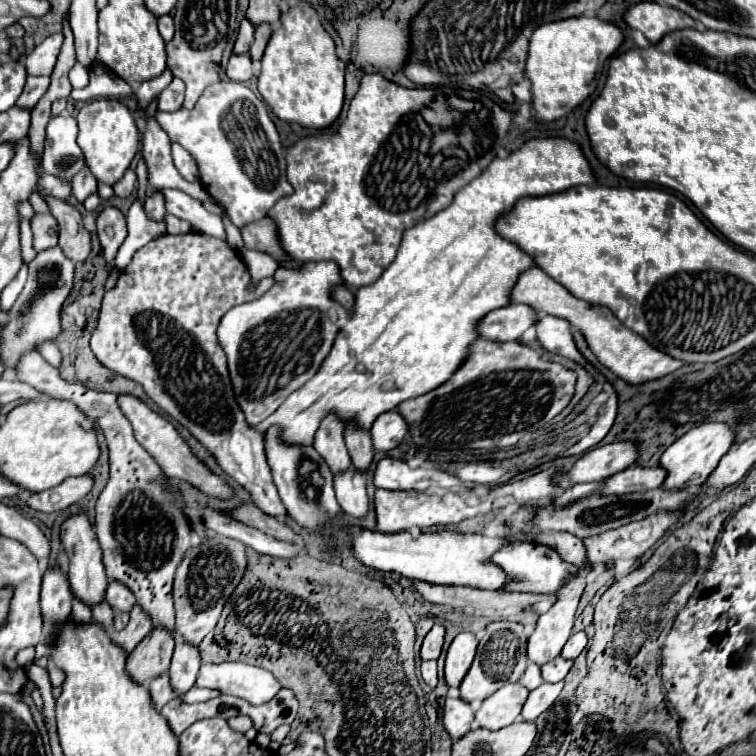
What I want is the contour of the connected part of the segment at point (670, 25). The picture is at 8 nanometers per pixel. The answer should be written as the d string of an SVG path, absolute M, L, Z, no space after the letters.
M640 1L634 7L630 7L624 13L624 21L628 27L640 29L650 43L658 43L660 37L674 29L684 29L684 27L694 27L694 19L688 17L686 13L656 3L656 1Z

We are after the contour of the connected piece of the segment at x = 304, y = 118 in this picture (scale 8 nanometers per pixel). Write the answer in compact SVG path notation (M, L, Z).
M306 3L282 15L282 27L272 33L262 57L258 91L282 121L322 131L338 119L344 103L344 63L336 57L334 41L322 27L318 13Z

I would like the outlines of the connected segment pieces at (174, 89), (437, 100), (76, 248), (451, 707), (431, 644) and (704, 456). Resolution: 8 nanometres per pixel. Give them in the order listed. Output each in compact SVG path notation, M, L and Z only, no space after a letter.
M174 77L172 83L158 97L158 109L160 111L176 111L182 107L182 101L184 101L184 81Z
M364 75L360 81L358 93L352 99L348 117L340 125L338 133L334 133L334 135L320 133L316 137L306 137L288 149L288 153L286 153L288 181L294 185L294 193L290 197L284 197L282 201L278 201L278 205L274 205L274 209L270 209L268 217L276 221L278 233L282 233L282 245L284 245L286 253L290 253L296 261L322 261L322 259L324 261L326 259L338 261L346 285L350 285L354 289L370 285L394 261L398 247L402 243L404 231L428 217L434 217L438 211L446 209L446 205L450 205L454 201L454 195L460 189L464 189L470 181L474 181L474 177L478 177L482 173L482 169L486 169L496 159L496 147L500 147L500 143L506 139L512 121L514 121L514 113L500 107L496 101L492 101L486 95L458 95L458 89L452 89L452 93L450 93L450 91L442 91L442 87L406 89L402 85L388 81L382 75Z
M66 201L46 203L50 205L50 211L60 227L60 249L70 261L82 263L90 253L90 233L82 223L82 215Z
M448 697L444 705L444 727L452 739L460 739L472 729L474 711L460 697Z
M436 623L430 633L426 635L424 643L422 643L422 651L420 651L420 659L438 659L442 653L442 645L444 645L444 635L446 629L442 623Z
M706 423L706 425L700 425L698 429L690 429L690 433L686 433L674 445L670 445L670 449L666 449L666 453L660 459L660 465L666 469L666 481L662 487L682 491L682 489L688 489L692 481L692 489L696 489L718 467L722 455L730 451L732 443L734 443L734 435L730 433L728 425Z

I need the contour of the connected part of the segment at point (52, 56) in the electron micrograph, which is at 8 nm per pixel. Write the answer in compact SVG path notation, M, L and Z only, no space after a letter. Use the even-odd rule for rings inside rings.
M62 31L46 37L24 61L28 75L50 75L54 65L56 65L62 41L64 41Z

